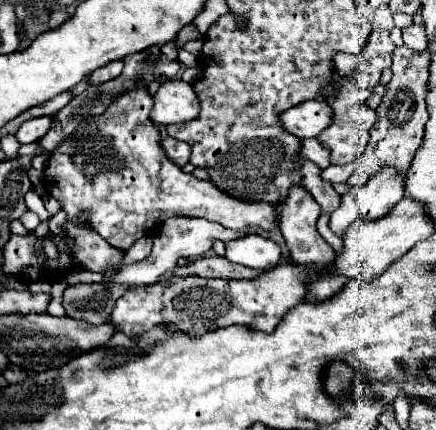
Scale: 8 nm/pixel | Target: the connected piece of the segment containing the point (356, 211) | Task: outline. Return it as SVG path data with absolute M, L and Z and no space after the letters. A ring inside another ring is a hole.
M382 167L376 175L372 175L364 185L352 187L346 195L342 195L340 207L330 215L330 229L338 235L344 237L344 231L354 223L354 221L366 221L366 219L380 219L384 217L400 199L404 197L404 177L392 169L392 167Z

